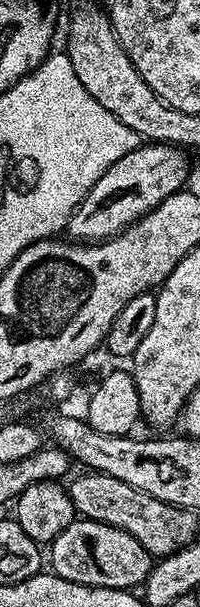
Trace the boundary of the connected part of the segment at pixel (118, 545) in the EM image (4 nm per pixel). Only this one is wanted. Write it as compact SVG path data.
M76 519L49 542L51 549L50 572L55 576L89 587L134 590L142 586L151 573L153 558L145 547L129 531L121 531L112 525L86 519Z

